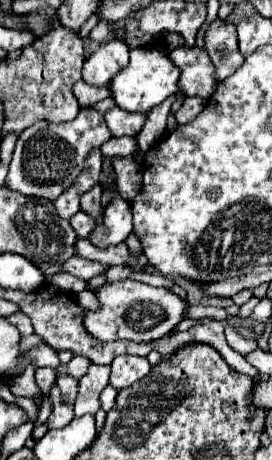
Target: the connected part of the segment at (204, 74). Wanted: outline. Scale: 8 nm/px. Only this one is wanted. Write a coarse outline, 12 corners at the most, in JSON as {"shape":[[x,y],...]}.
{"shape":[[178,46],[168,58],[180,68],[178,90],[204,100],[216,90],[204,48]]}

